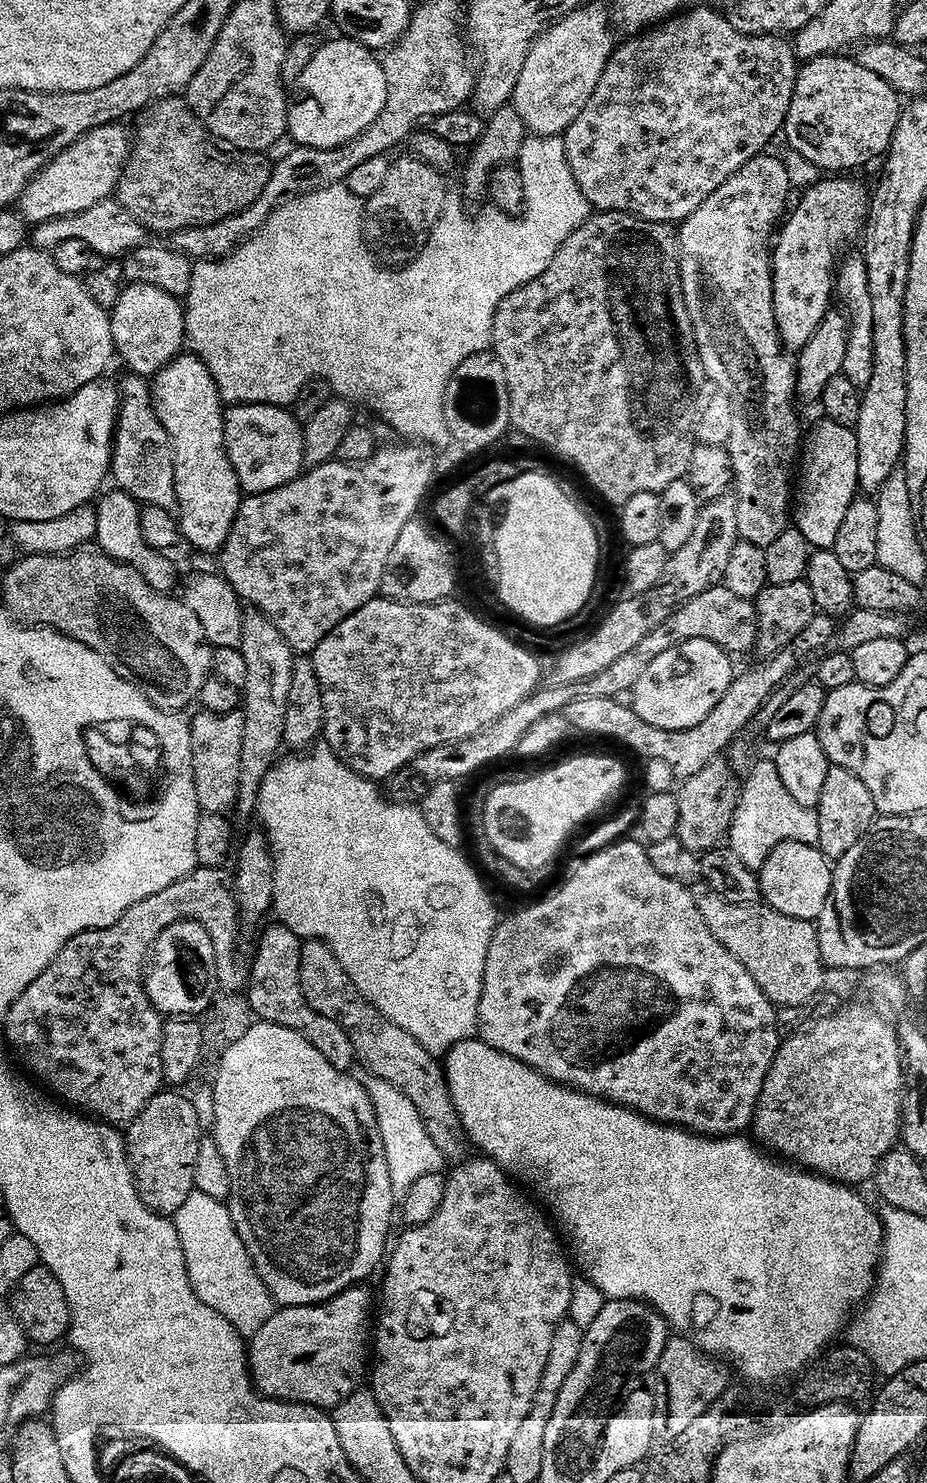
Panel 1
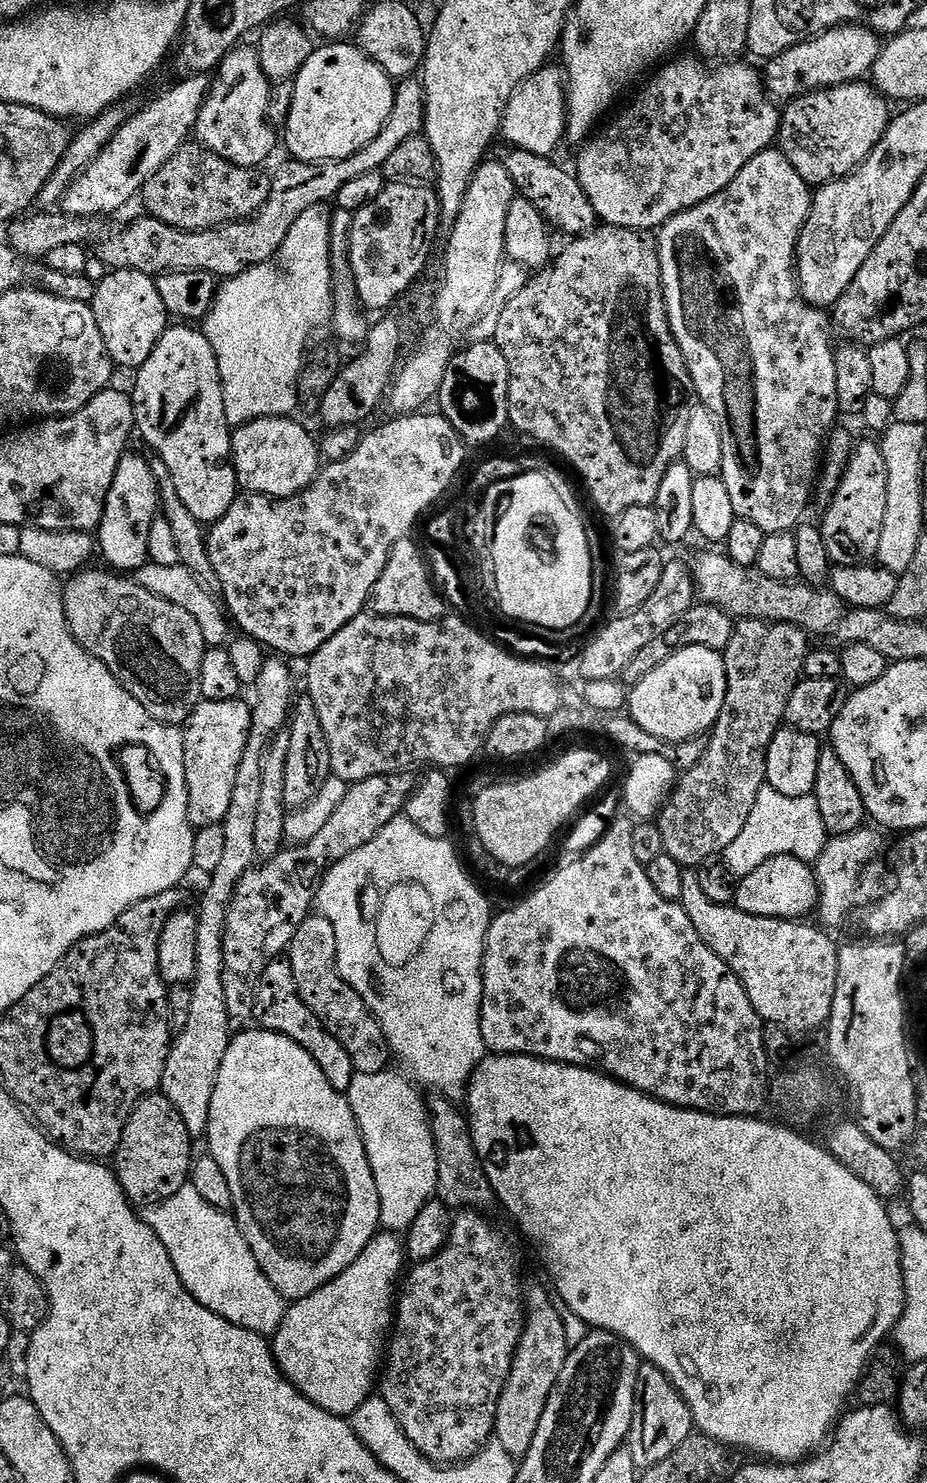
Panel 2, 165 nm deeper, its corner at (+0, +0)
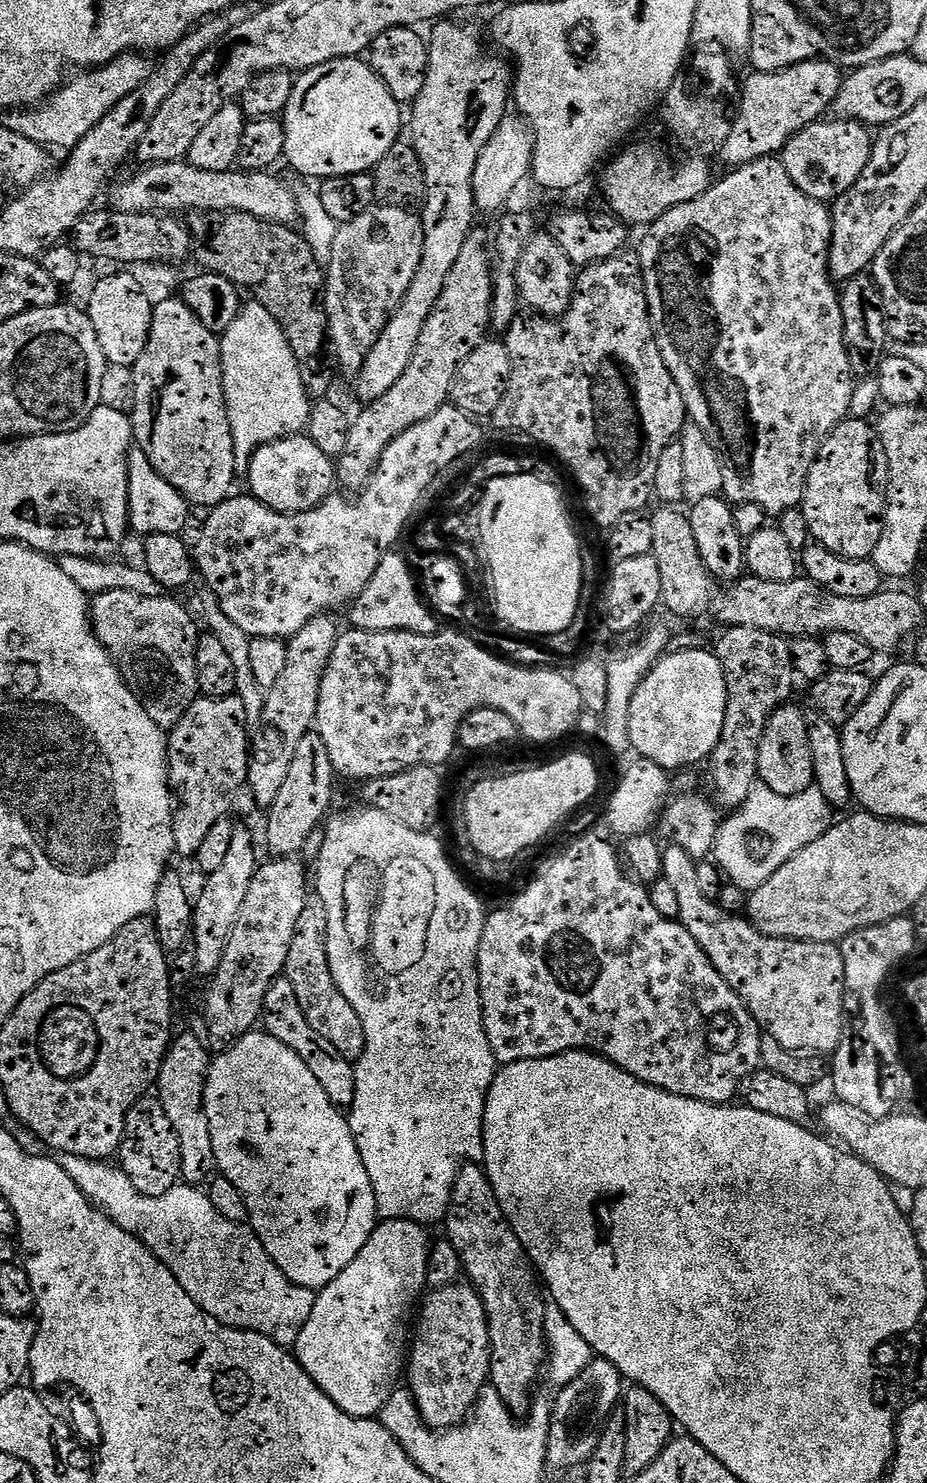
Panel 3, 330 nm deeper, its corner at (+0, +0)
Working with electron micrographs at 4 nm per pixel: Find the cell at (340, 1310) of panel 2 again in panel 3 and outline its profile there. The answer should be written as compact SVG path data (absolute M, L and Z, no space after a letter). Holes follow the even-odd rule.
M384 1220L377 1223L366 1246L362 1246L358 1258L354 1258L354 1262L350 1262L350 1266L346 1266L346 1270L342 1270L342 1274L338 1274L338 1278L334 1278L334 1282L330 1282L316 1292L314 1310L310 1310L310 1318L306 1318L306 1326L302 1326L302 1334L298 1334L296 1339L294 1355L302 1366L302 1370L306 1370L306 1374L310 1374L310 1378L320 1387L322 1394L326 1394L326 1398L330 1398L330 1402L334 1402L334 1406L338 1406L338 1410L342 1410L354 1418L371 1420L379 1417L382 1406L386 1406L390 1394L394 1394L394 1390L401 1383L402 1373L406 1368L406 1353L410 1348L410 1328L409 1325L408 1328L404 1325L404 1319L411 1312L413 1315L418 1301L425 1295L428 1282L428 1250L430 1247L428 1232L429 1229L425 1225L415 1224L413 1220Z

